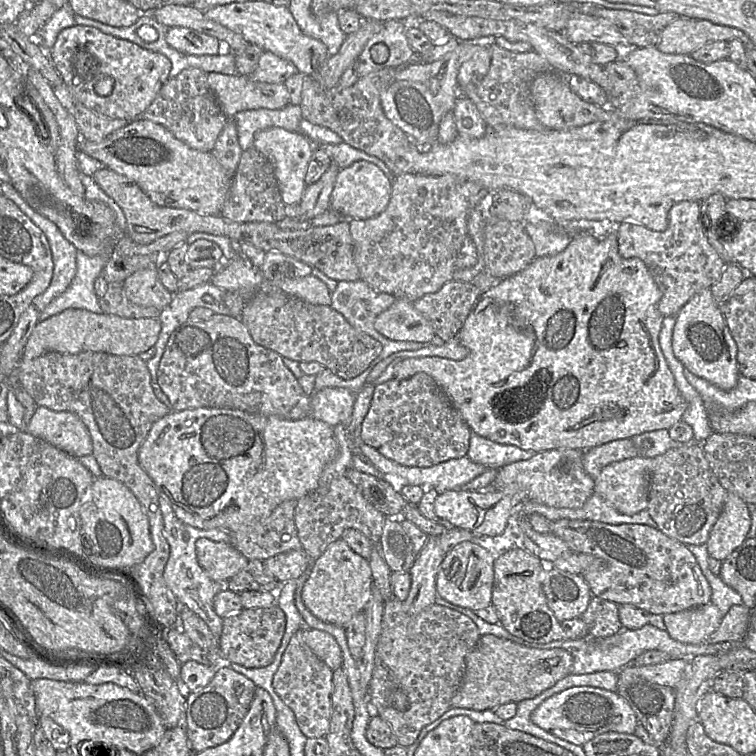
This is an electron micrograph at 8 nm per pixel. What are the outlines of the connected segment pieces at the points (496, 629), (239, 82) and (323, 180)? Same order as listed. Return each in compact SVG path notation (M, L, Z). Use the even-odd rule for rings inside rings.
M438 594L435 597L435 604L450 608L451 610L462 613L468 616L477 626L479 633L482 635L492 634L499 638L503 638L514 643L523 645L529 648L536 649L553 649L560 648L571 653L573 657L573 665L571 668L571 674L589 674L593 672L609 671L617 672L621 668L633 664L635 658L645 651L658 650L667 653L671 659L681 658L683 660L689 661L698 655L715 655L719 656L721 654L727 653L735 647L740 647L742 642L720 642L716 644L700 643L700 644L685 644L674 640L668 634L666 630L661 630L651 624L646 624L640 629L631 630L622 628L616 634L604 637L604 638L594 638L591 636L585 638L571 639L571 640L557 640L549 643L536 643L528 642L509 633L501 624L491 624L479 616L470 609L460 607L458 605L452 604Z
M208 73L208 84L228 120L245 110L281 109L290 103L284 83L265 83L252 80L248 75Z
M332 164L321 178L305 188L297 208L290 209L293 219L313 219L330 208L331 194L340 168Z

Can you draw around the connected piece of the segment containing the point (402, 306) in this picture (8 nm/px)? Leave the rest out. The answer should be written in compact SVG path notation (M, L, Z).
M396 299L374 322L374 328L394 341L430 343L435 332L429 321L414 308L413 302Z

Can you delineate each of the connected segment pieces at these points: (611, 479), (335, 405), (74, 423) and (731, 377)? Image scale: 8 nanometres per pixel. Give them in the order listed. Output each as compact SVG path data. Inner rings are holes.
M637 456L615 462L594 480L594 493L625 515L647 510L652 471L653 458Z
M323 388L310 395L310 415L333 427L349 424L356 394L346 388Z
M37 406L26 432L74 457L92 455L90 433L81 418L73 412Z
M711 288L696 293L675 316L672 348L676 358L694 375L722 390L733 389L740 377L737 345L722 310L714 302Z

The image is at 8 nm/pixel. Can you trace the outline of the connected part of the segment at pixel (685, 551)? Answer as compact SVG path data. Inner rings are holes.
M560 519L552 522L552 534L566 542L570 550L605 561L605 568L583 574L593 596L617 605L631 604L658 615L680 612L711 602L711 587L693 553L687 545L657 528Z

